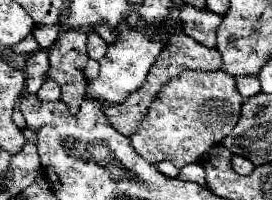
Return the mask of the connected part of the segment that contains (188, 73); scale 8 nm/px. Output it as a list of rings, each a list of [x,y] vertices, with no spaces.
[[[185,69],[165,83],[159,95],[155,95],[147,115],[141,119],[137,131],[129,137],[131,145],[149,163],[169,161],[181,169],[199,161],[209,147],[221,143],[221,139],[229,135],[239,121],[243,101],[245,99],[239,95],[233,75],[221,71],[205,73]]]

